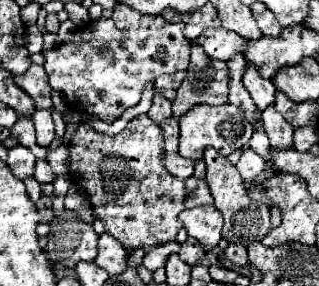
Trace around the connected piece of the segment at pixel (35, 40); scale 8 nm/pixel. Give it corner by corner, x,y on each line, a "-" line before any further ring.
29,26
27,28
27,50
35,54
35,52
41,52
41,48
43,48
43,34
39,32
37,26

